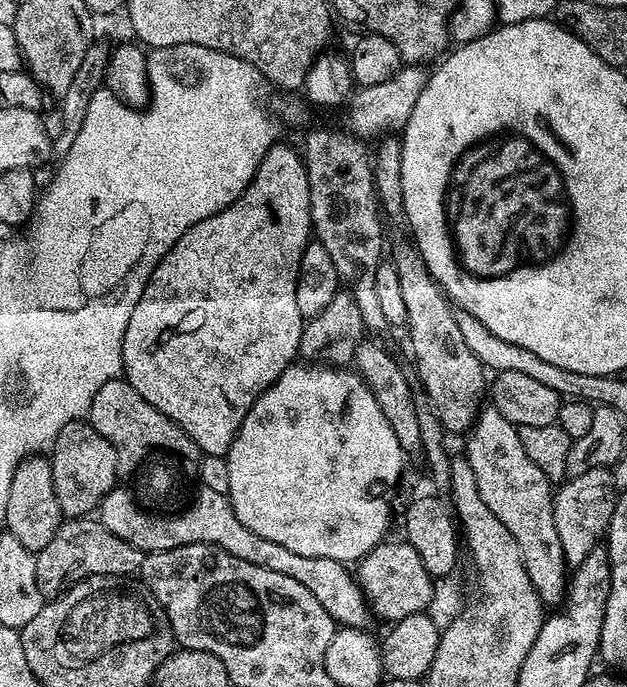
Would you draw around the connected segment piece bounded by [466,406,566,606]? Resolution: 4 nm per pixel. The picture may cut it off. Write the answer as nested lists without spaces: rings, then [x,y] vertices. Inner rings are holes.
[[[481,407],[475,424],[466,436],[466,455],[470,470],[474,470],[482,502],[486,502],[486,506],[490,506],[494,513],[494,518],[498,518],[498,522],[502,522],[502,526],[506,526],[506,530],[514,534],[514,542],[518,542],[526,574],[530,574],[534,590],[538,590],[545,605],[556,606],[566,595],[566,565],[562,544],[558,542],[558,530],[554,526],[554,488],[546,474],[542,474],[542,470],[538,470],[538,466],[534,466],[534,462],[526,458],[526,450],[522,450],[522,442],[516,429],[516,425],[506,422],[506,418],[502,418],[496,408]]]

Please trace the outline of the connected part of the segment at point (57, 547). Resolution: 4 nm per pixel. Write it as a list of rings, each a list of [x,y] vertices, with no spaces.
[[[68,518],[50,538],[49,544],[35,553],[38,570],[38,590],[46,598],[59,598],[78,582],[92,576],[132,576],[139,573],[145,553],[130,542],[122,542],[118,534],[110,534],[96,518]]]

